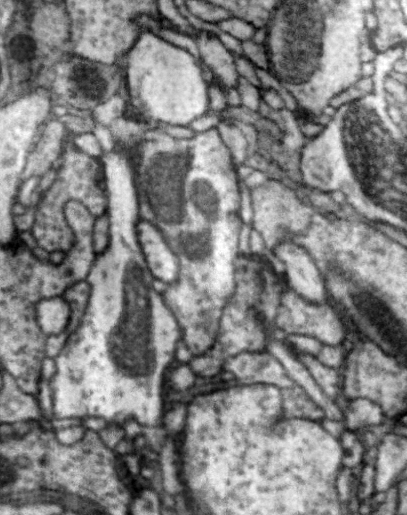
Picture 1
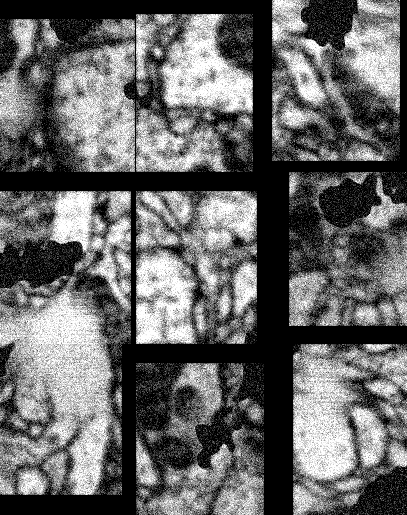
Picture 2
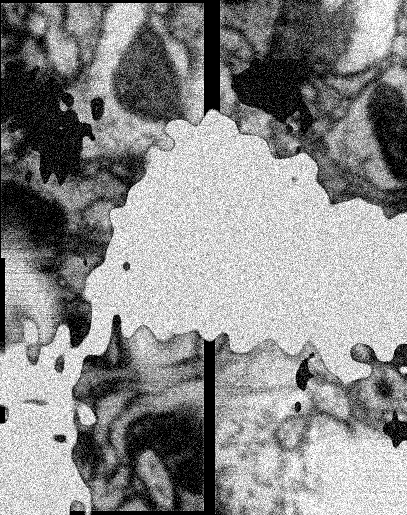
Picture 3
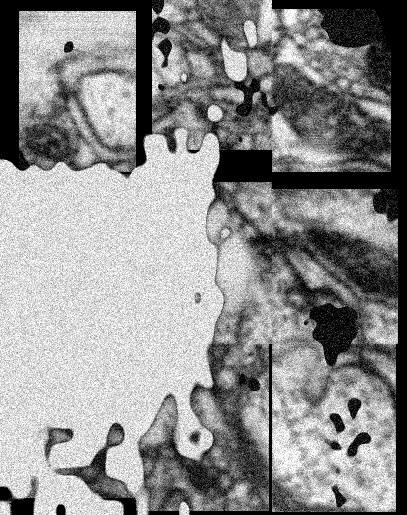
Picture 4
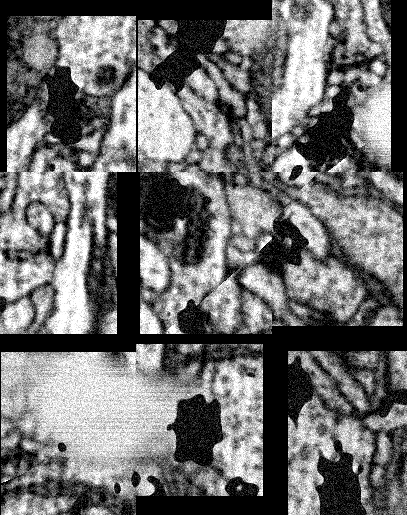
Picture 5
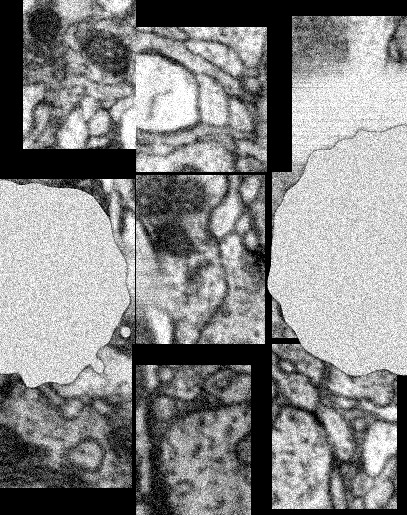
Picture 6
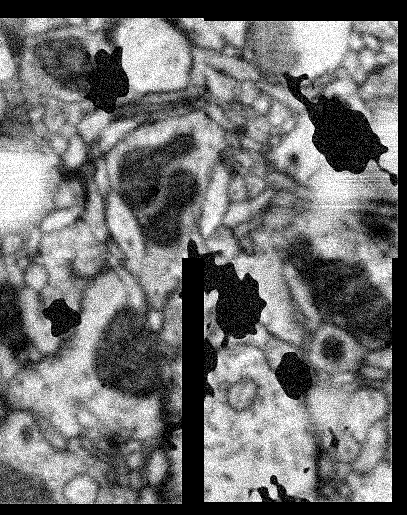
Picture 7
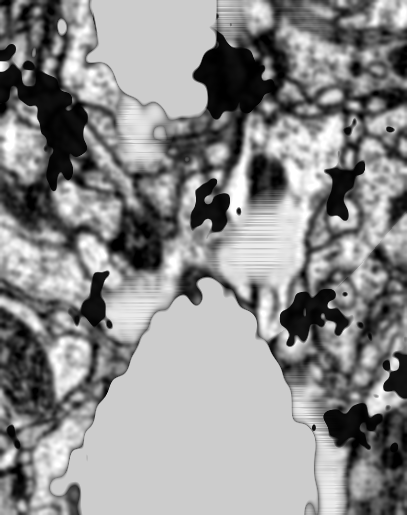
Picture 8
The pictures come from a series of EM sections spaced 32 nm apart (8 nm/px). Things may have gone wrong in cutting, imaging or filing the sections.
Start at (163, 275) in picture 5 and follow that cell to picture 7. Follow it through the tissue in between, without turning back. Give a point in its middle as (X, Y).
(122, 223)

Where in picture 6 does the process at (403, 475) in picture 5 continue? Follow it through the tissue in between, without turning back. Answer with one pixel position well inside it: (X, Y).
(385, 441)

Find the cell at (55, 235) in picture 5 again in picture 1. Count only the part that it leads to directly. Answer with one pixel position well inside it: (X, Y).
(101, 234)

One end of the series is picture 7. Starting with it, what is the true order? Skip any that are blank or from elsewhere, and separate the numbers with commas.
7, 3, 6, 4, 2, 1, 8, 5

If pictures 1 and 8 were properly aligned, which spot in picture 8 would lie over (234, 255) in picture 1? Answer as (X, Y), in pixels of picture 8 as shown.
(162, 272)

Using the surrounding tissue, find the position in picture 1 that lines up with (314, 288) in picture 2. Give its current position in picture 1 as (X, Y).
(32, 116)

